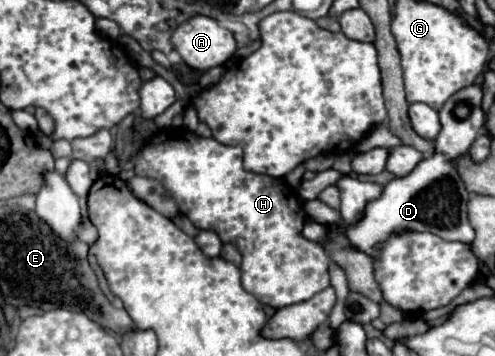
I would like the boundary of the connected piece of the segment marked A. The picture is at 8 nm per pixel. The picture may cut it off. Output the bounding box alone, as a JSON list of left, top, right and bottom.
[172,16,236,72]

